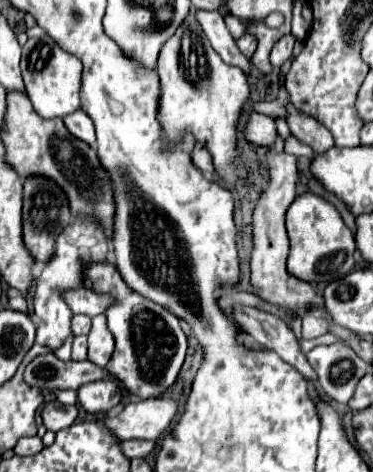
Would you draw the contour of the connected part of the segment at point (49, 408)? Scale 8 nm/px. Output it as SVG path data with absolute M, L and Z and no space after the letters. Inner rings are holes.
M51 401L43 407L41 411L41 417L43 417L43 425L49 429L49 431L61 431L69 425L75 423L77 419L77 407L73 405L61 405L59 401Z

